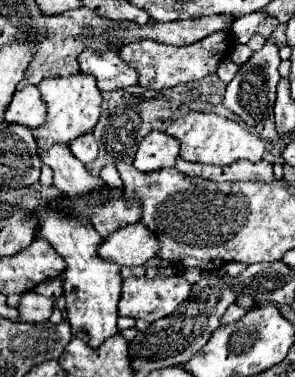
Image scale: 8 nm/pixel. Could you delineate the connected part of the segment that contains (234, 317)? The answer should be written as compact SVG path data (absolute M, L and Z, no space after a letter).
M232 304L232 306L228 306L228 310L224 312L224 316L220 318L220 324L222 324L222 326L226 326L226 324L234 324L234 322L240 320L240 316L242 316L244 312L246 312L246 310L242 310L238 304Z

